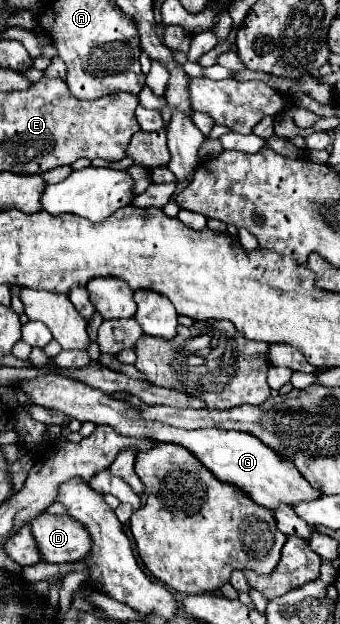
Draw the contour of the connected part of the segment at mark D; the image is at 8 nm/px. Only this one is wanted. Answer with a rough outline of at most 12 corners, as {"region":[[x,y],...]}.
{"region":[[38,515],[32,535],[42,561],[80,561],[84,527],[66,515]]}

